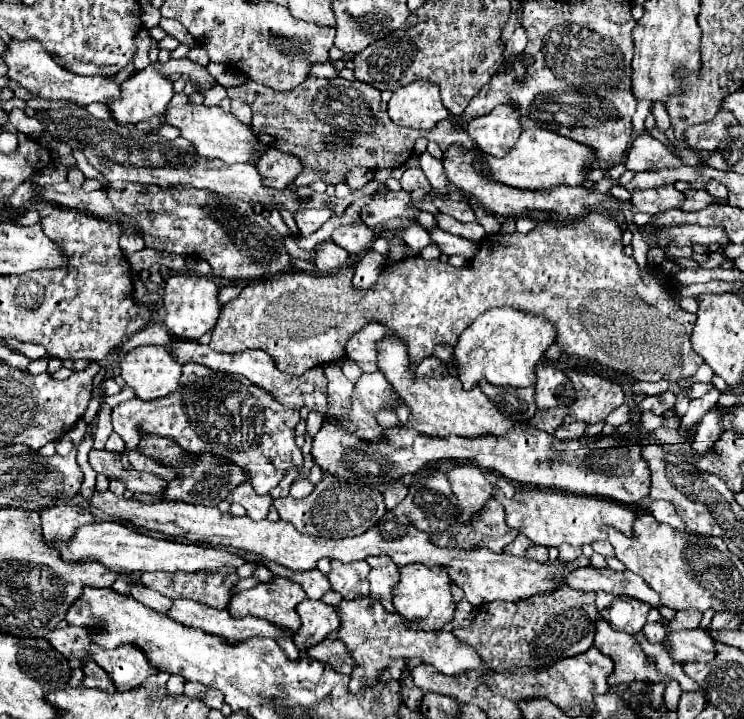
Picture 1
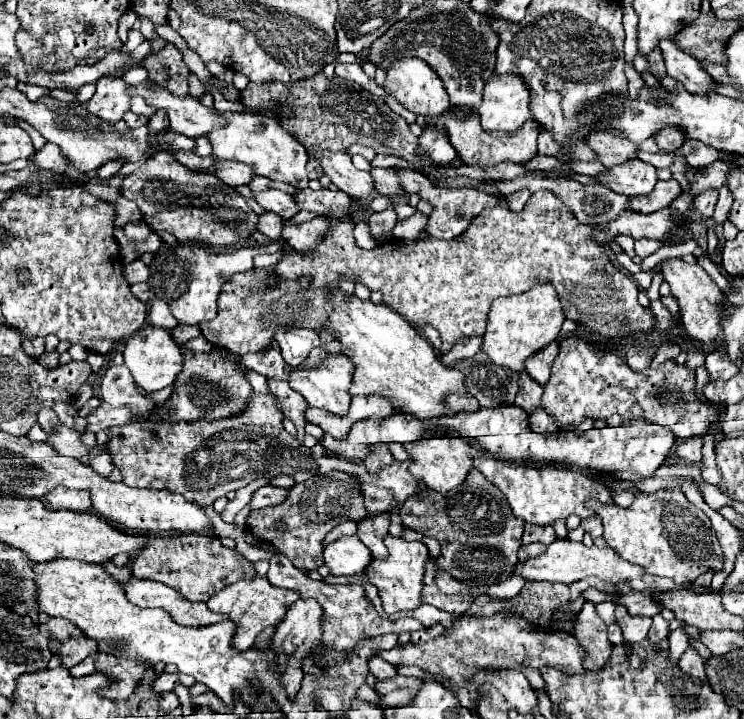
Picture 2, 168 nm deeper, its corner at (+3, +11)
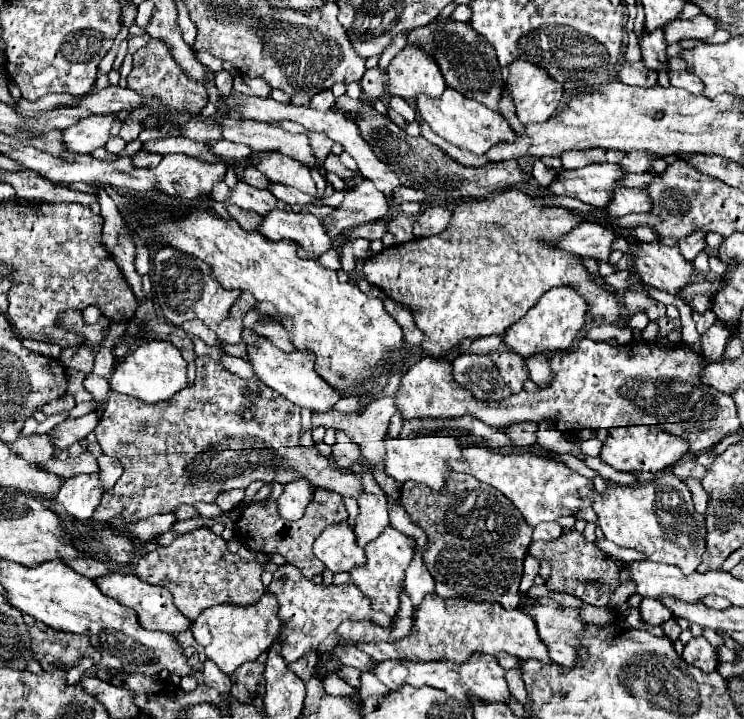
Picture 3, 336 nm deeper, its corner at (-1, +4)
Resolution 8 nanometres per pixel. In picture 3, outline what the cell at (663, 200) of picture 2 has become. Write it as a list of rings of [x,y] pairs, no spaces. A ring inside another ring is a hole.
[[[616,188],[610,202],[606,204],[606,212],[612,218],[648,210],[650,210],[650,196],[644,188]]]

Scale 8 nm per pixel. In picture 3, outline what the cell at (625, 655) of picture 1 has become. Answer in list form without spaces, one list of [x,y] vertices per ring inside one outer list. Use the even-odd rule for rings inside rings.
[[[522,594],[518,610],[526,612],[534,618],[538,634],[540,634],[542,642],[548,646],[550,660],[560,666],[570,668],[570,664],[574,664],[574,660],[576,660],[576,648],[578,648],[578,642],[584,632],[584,622],[580,618],[580,610],[578,608],[562,608],[548,596],[528,596],[528,594]]]

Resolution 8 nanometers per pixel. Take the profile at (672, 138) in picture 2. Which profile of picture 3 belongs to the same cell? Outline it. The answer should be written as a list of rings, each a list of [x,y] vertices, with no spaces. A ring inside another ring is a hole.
[[[626,152],[626,158],[618,164],[624,172],[648,172],[652,166],[650,162],[658,156],[646,156],[646,152]]]

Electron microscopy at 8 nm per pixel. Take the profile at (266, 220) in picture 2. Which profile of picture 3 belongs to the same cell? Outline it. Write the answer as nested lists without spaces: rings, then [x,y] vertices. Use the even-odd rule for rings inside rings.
[[[228,206],[228,212],[232,214],[232,218],[244,228],[244,230],[256,230],[260,224],[260,216],[254,212],[244,212],[238,206]]]

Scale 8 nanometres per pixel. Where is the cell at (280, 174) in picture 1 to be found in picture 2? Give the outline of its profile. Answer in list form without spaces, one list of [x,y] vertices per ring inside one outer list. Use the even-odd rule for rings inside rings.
[[[218,161],[216,177],[226,181],[226,185],[250,185],[250,181],[256,177],[252,165],[236,163],[236,161]]]

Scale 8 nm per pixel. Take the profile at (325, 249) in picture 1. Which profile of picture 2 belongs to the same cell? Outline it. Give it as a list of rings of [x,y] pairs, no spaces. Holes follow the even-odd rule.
[[[314,217],[300,225],[292,225],[286,219],[284,229],[282,229],[282,239],[288,241],[288,245],[294,251],[308,253],[308,249],[312,249],[316,243],[320,243],[324,239],[328,229],[330,229],[330,221],[326,221],[326,217]]]

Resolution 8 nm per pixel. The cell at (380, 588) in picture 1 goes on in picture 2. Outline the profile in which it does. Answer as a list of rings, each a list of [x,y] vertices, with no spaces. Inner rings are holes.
[[[368,515],[358,523],[358,537],[372,551],[372,559],[386,559],[388,549],[384,545],[384,535],[388,533],[390,519],[382,515]]]

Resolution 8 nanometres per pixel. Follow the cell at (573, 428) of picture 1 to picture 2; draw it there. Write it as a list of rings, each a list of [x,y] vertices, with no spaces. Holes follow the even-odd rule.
[[[538,409],[530,413],[530,427],[534,427],[536,433],[558,433],[560,427],[552,415],[548,415],[544,409]]]

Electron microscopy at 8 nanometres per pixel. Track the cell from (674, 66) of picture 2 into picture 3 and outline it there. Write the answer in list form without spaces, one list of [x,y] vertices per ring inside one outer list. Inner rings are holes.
[[[656,28],[654,32],[644,30],[642,38],[638,40],[638,46],[640,46],[642,62],[646,64],[646,68],[658,70],[666,64],[666,42],[664,42],[662,28]]]

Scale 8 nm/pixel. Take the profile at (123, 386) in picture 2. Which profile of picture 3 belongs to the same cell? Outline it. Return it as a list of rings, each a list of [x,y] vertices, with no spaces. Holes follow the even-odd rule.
[[[198,356],[194,384],[174,396],[178,396],[178,400],[164,400],[160,404],[142,404],[132,396],[116,392],[108,396],[94,434],[102,452],[116,456],[122,462],[124,474],[118,478],[114,488],[102,494],[102,502],[94,512],[96,522],[108,522],[114,516],[122,516],[126,524],[136,524],[154,514],[174,512],[180,504],[214,502],[220,492],[246,488],[254,480],[262,480],[266,484],[288,484],[290,480],[298,480],[302,476],[312,484],[318,484],[318,488],[358,498],[358,492],[362,490],[358,474],[338,470],[328,458],[322,458],[318,450],[298,446],[300,406],[290,404],[284,396],[278,396],[278,392],[266,388],[262,382],[244,380],[224,370],[210,356]]]

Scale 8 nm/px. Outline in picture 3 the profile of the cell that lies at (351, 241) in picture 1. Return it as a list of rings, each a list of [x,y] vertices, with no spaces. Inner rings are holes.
[[[268,182],[268,190],[282,202],[286,202],[288,206],[308,206],[312,202],[316,202],[316,198],[306,196],[304,192],[292,188],[292,186],[284,186],[284,184],[276,184],[276,182]]]

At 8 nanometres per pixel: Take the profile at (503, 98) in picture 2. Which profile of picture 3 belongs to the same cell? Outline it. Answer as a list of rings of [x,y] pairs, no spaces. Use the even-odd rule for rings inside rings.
[[[514,60],[510,64],[508,84],[514,96],[516,114],[522,124],[540,124],[562,106],[564,86],[532,62]]]

